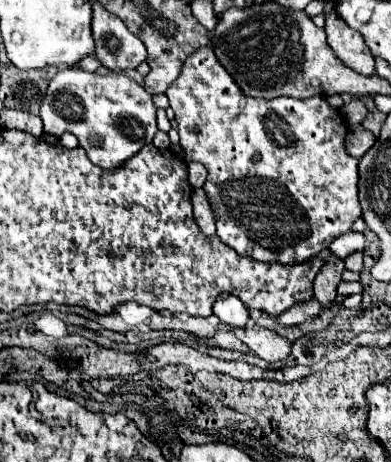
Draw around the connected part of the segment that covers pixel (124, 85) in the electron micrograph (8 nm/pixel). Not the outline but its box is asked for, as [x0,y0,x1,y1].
[40,67,158,169]

